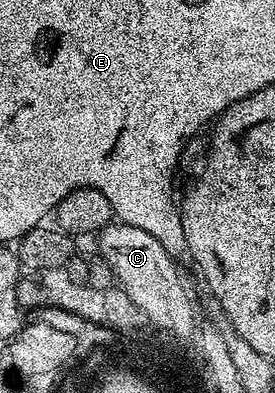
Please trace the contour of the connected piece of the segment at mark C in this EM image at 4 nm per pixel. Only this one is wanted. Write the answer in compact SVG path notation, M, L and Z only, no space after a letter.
M109 222L97 235L100 258L112 267L118 288L130 296L131 301L141 309L142 316L153 321L161 330L173 335L174 340L187 343L197 331L195 311L188 291L176 267L176 260L166 250L164 242L155 239L139 227L125 222Z

